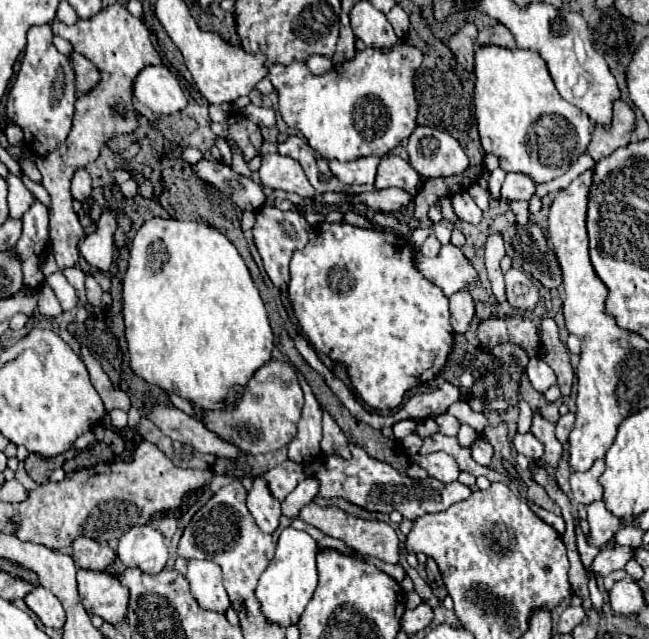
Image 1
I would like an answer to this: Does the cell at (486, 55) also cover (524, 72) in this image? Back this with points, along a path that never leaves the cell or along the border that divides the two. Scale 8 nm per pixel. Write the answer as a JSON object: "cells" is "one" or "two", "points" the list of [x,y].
{"cells":"one","points":[[505,59]]}

